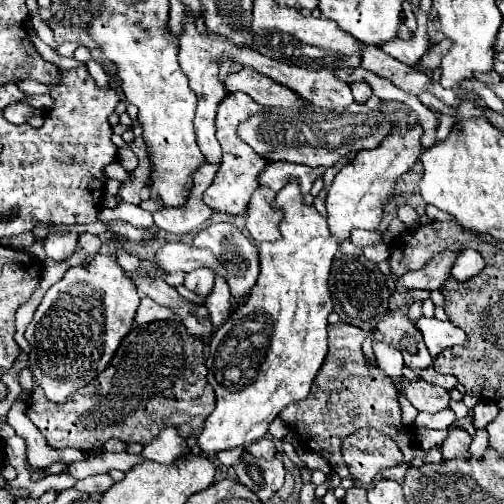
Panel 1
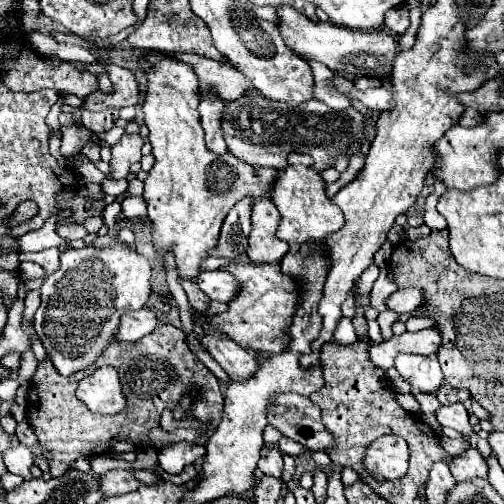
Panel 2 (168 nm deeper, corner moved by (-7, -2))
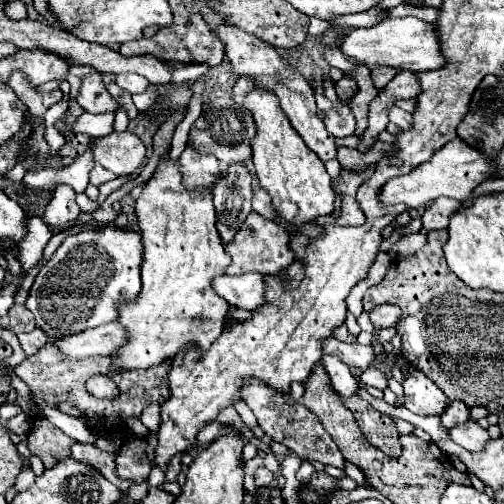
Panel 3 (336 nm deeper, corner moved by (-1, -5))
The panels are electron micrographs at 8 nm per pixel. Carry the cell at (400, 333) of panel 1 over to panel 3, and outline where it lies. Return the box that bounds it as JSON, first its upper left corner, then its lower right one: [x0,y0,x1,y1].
[402,366,450,416]

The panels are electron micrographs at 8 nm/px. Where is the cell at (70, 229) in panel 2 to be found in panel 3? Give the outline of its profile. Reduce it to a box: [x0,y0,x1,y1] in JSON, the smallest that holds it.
[42,184,80,230]

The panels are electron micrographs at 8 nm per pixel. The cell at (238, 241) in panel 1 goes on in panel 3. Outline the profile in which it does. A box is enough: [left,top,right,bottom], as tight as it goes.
[214,164,252,244]

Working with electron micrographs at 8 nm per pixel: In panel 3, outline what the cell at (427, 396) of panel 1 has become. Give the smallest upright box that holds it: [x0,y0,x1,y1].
[450,420,490,452]

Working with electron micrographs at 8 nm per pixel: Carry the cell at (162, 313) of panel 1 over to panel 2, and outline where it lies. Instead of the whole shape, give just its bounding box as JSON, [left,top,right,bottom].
[114,307,158,343]

